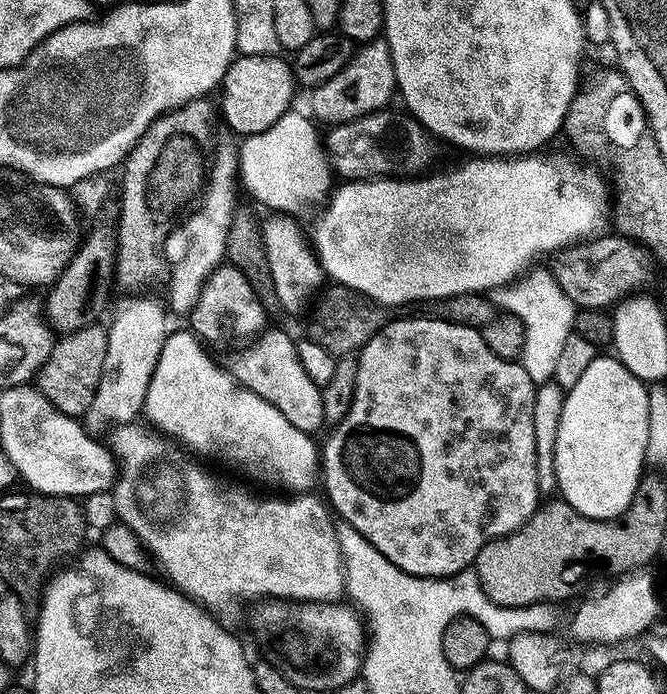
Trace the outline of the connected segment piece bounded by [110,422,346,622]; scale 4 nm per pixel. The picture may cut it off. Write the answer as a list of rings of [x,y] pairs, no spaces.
[[[133,422],[131,424],[118,424],[111,429],[112,432],[112,444],[110,443],[110,451],[115,459],[118,461],[118,479],[115,481],[115,485],[111,490],[112,500],[116,504],[116,513],[119,521],[124,523],[131,532],[133,532],[137,538],[140,539],[141,544],[144,545],[149,557],[157,564],[158,567],[164,571],[163,579],[167,581],[171,587],[175,588],[176,591],[181,592],[183,596],[187,596],[189,600],[195,600],[201,608],[215,614],[221,621],[229,622],[240,612],[240,607],[243,606],[244,600],[252,600],[251,602],[260,602],[265,598],[275,598],[277,600],[283,600],[285,602],[336,602],[345,595],[346,592],[346,581],[344,578],[344,555],[340,552],[340,542],[336,539],[337,525],[332,524],[334,521],[333,513],[330,511],[329,505],[325,503],[323,499],[320,500],[316,497],[316,494],[272,494],[276,496],[259,496],[256,492],[251,492],[248,488],[243,488],[240,484],[231,484],[228,480],[219,480],[212,472],[207,472],[202,465],[199,464],[201,461],[197,459],[195,455],[189,454],[175,439],[169,438],[164,435],[163,432],[149,426],[144,422]]]

